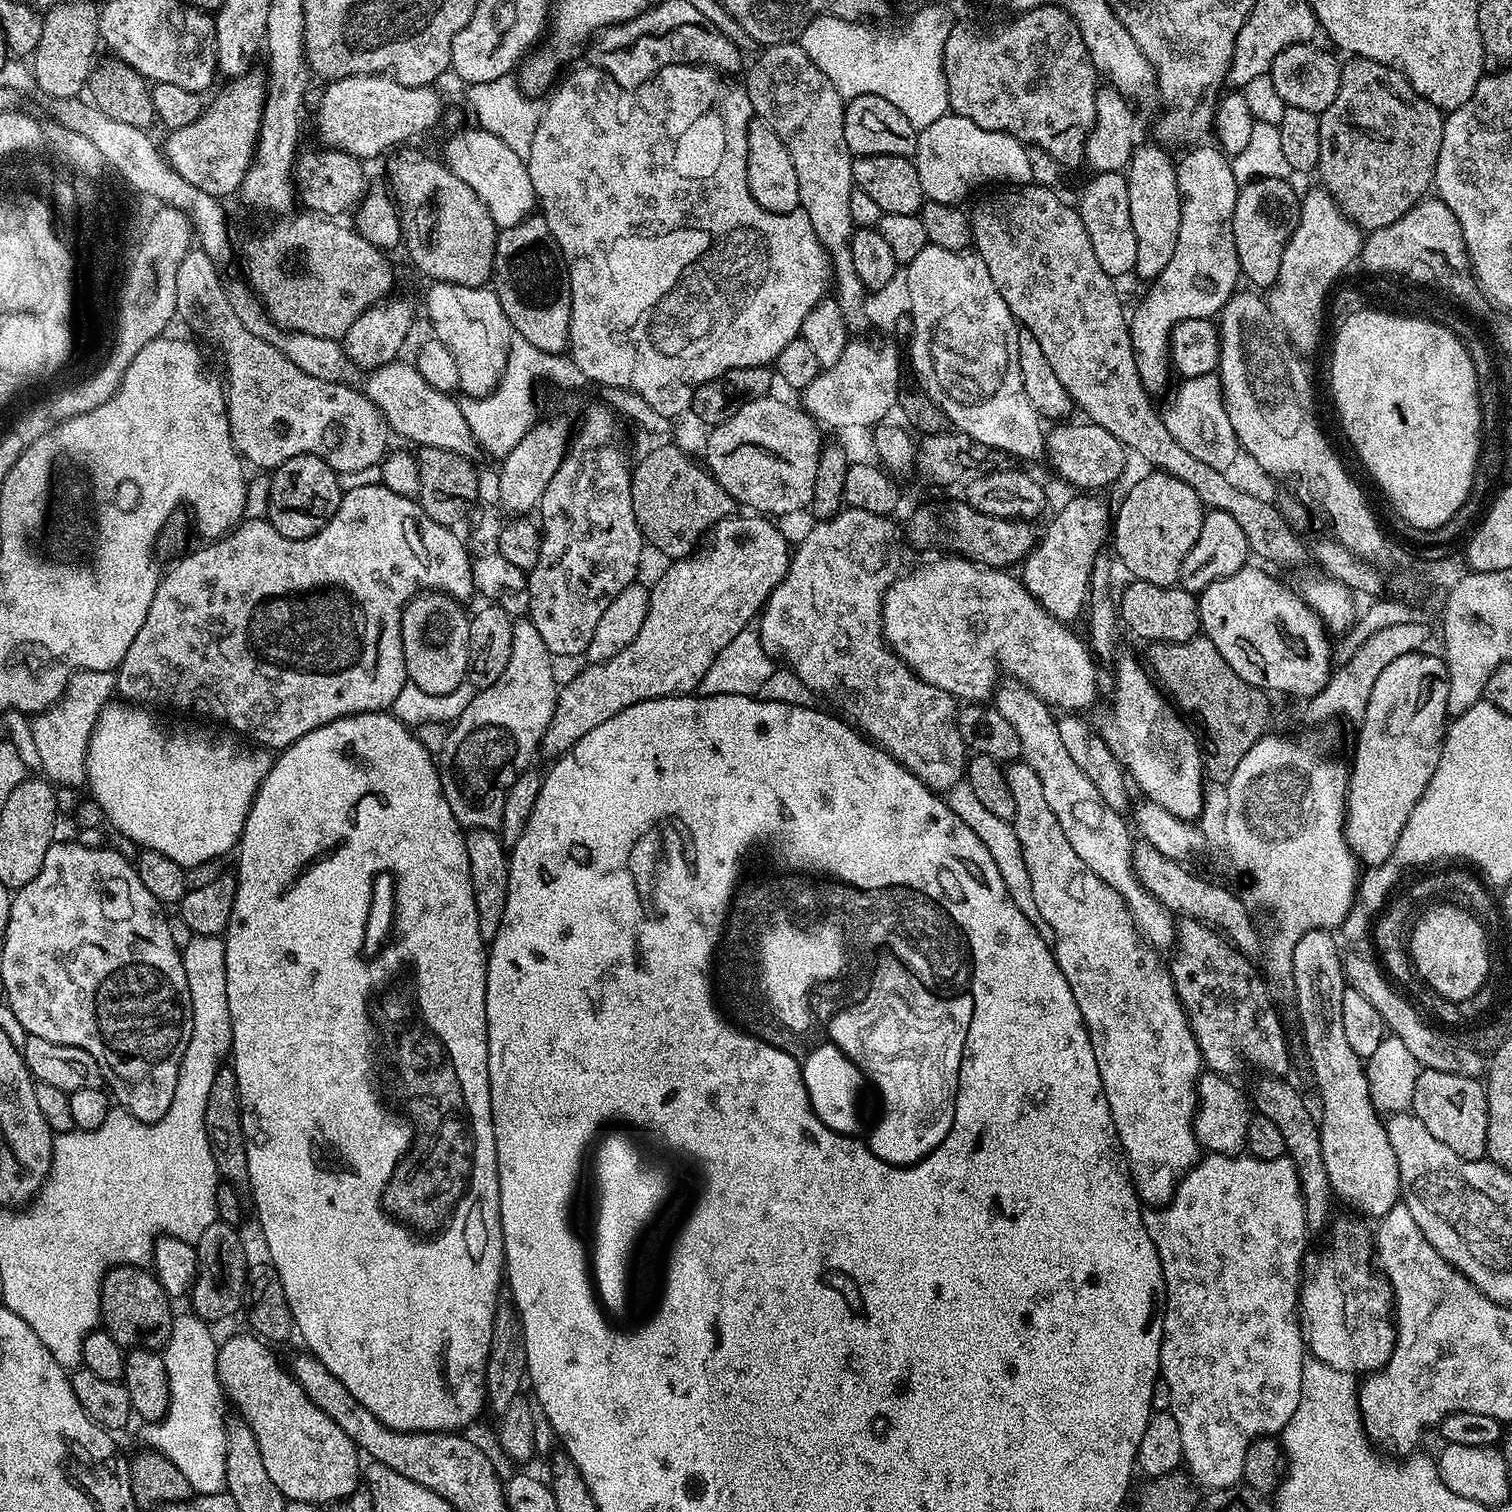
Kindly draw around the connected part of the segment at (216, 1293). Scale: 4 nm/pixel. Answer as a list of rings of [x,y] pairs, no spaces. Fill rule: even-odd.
[[[217,1220],[207,1227],[202,1237],[196,1241],[197,1276],[190,1291],[190,1299],[195,1315],[214,1322],[243,1307],[247,1291],[246,1250],[233,1225]]]

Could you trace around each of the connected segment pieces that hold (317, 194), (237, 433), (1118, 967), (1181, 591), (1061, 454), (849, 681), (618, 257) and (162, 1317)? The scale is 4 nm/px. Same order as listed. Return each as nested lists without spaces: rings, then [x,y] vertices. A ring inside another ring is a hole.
[[[323,150],[324,152],[308,152],[299,157],[296,162],[296,166],[294,169],[294,188],[295,191],[298,193],[298,200],[305,204],[307,211],[312,214],[319,214],[321,217],[324,218],[344,218],[340,216],[344,216],[349,212],[349,214],[355,213],[357,211],[358,205],[361,200],[364,199],[365,196],[368,195],[370,191],[370,185],[368,185],[368,176],[364,173],[365,165],[358,159],[357,156],[351,156],[350,154],[346,154],[345,152],[337,152],[335,150]]]
[[[199,248],[189,249],[178,266],[175,304],[180,322],[183,321],[194,333],[210,340],[222,350],[228,368],[226,395],[231,438],[241,457],[251,467],[264,468],[266,472],[279,468],[282,462],[303,453],[322,458],[339,475],[380,464],[387,455],[388,436],[392,431],[374,402],[370,402],[368,396],[357,387],[354,389],[344,382],[318,379],[306,374],[276,347],[246,330],[230,306],[227,289],[225,285],[222,286],[218,272],[219,267],[204,251]]]
[[[1012,762],[1004,768],[1004,777],[1010,786],[1010,794],[1014,797],[1014,818],[1011,822],[1018,834],[1018,842],[1022,844],[1022,858],[1026,860],[1026,870],[1030,873],[1030,886],[1034,889],[1034,903],[1038,906],[1038,914],[1042,914],[1042,918],[1046,918],[1050,930],[1054,930],[1056,961],[1062,970],[1062,974],[1066,974],[1066,982],[1070,982],[1074,1002],[1078,1002],[1078,1010],[1084,1019],[1084,1025],[1090,1038],[1090,1046],[1094,1050],[1094,1062],[1098,1062],[1098,1074],[1102,1078],[1102,1090],[1106,1094],[1106,1102],[1110,1102],[1110,1114],[1114,1118],[1118,1138],[1124,1147],[1124,1153],[1128,1159],[1128,1168],[1132,1171],[1132,1181],[1136,1184],[1136,1190],[1140,1194],[1141,1201],[1148,1202],[1156,1196],[1156,1176],[1162,1175],[1163,1172],[1176,1172],[1175,1174],[1187,1172],[1196,1163],[1202,1152],[1196,1141],[1196,1131],[1192,1125],[1198,1107],[1197,1081],[1202,1075],[1202,1061],[1198,1050],[1198,1042],[1194,1038],[1182,1002],[1176,993],[1171,971],[1165,965],[1164,968],[1160,965],[1160,960],[1156,957],[1159,955],[1149,945],[1145,944],[1144,937],[1136,929],[1136,924],[1132,921],[1132,915],[1128,913],[1126,902],[1118,894],[1118,890],[1106,886],[1106,882],[1102,882],[1102,878],[1098,878],[1098,874],[1094,874],[1094,870],[1090,870],[1090,866],[1086,866],[1086,862],[1082,862],[1082,858],[1078,858],[1078,854],[1074,854],[1074,850],[1070,847],[1070,841],[1066,839],[1066,834],[1062,831],[1062,826],[1058,826],[1058,818],[1054,818],[1054,810],[1050,810],[1050,805],[1046,803],[1046,797],[1042,791],[1042,782],[1038,782],[1038,774],[1034,774],[1034,770],[1030,770],[1030,766],[1026,763]]]
[[[1135,578],[1118,592],[1118,611],[1123,627],[1128,628],[1144,642],[1169,644],[1170,642],[1186,642],[1193,640],[1200,632],[1200,602],[1193,593],[1185,588],[1173,586],[1159,588],[1154,582],[1142,582]]]
[[[1060,422],[1055,425],[1053,432],[1049,431],[1046,436],[1047,463],[1052,463],[1052,468],[1057,477],[1064,480],[1076,490],[1100,490],[1096,488],[1104,488],[1107,484],[1112,484],[1124,472],[1124,456],[1126,457],[1126,449],[1122,442],[1118,442],[1118,438],[1114,438],[1114,434],[1110,434],[1110,430],[1102,430],[1102,426],[1091,422],[1083,422],[1084,424],[1068,424],[1072,422]]]
[[[849,507],[829,520],[816,520],[804,541],[797,548],[795,545],[782,582],[769,594],[758,618],[758,631],[773,661],[785,660],[810,691],[829,696],[877,748],[894,757],[927,788],[946,794],[966,776],[966,745],[956,721],[958,701],[946,690],[938,690],[938,686],[915,676],[884,639],[884,591],[898,576],[896,528],[892,522],[887,516]]]
[[[671,64],[658,70],[658,74],[651,76],[640,88],[629,90],[614,82],[614,78],[607,76],[601,68],[583,67],[569,74],[564,85],[562,82],[551,93],[552,101],[543,109],[534,142],[531,143],[530,158],[526,162],[530,182],[534,182],[539,211],[571,271],[595,277],[604,286],[612,288],[610,292],[616,290],[618,296],[632,292],[632,300],[648,300],[644,306],[650,308],[650,312],[646,312],[642,323],[645,326],[652,324],[652,340],[648,340],[652,342],[652,352],[646,350],[650,362],[640,362],[640,374],[634,376],[634,384],[638,395],[658,414],[675,418],[693,407],[695,391],[708,380],[717,380],[735,368],[768,366],[776,361],[784,347],[790,346],[790,342],[800,336],[806,314],[810,314],[810,310],[825,299],[827,292],[824,291],[830,288],[830,257],[822,242],[818,242],[818,234],[814,234],[814,226],[810,226],[810,218],[804,211],[771,213],[754,200],[747,184],[747,128],[754,113],[750,94],[741,81],[739,84],[731,75],[706,68],[703,64]],[[646,202],[652,204],[654,212],[660,212],[660,208],[664,212],[664,222],[662,226],[658,224],[658,230],[656,226],[646,230]],[[656,352],[664,352],[664,360],[660,360]]]
[[[118,1264],[104,1275],[100,1287],[100,1324],[121,1348],[163,1349],[170,1338],[174,1311],[173,1301],[147,1267]]]

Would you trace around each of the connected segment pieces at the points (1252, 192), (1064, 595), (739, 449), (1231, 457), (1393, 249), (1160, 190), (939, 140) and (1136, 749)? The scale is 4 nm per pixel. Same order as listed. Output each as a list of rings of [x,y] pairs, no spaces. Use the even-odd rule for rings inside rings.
[[[1283,176],[1250,180],[1236,193],[1232,229],[1240,263],[1240,275],[1245,281],[1257,284],[1252,286],[1261,288],[1260,290],[1271,288],[1278,278],[1282,250],[1286,248],[1286,242],[1300,217],[1301,193],[1292,189],[1290,181],[1291,179]]]
[[[1076,494],[1066,501],[1037,539],[1036,547],[1022,562],[1024,589],[1056,620],[1073,622],[1081,619],[1090,599],[1088,579],[1103,544],[1110,540],[1110,508],[1096,494]]]
[[[769,394],[747,402],[728,421],[713,427],[704,452],[704,462],[735,503],[745,504],[748,507],[745,509],[753,513],[777,518],[776,516],[788,516],[791,512],[800,512],[803,508],[805,511],[811,505],[814,498],[814,474],[818,474],[818,458],[822,447],[822,428],[803,407],[775,400],[774,397],[775,395]]]
[[[1216,372],[1202,374],[1198,378],[1187,378],[1181,384],[1184,385],[1177,390],[1176,397],[1168,404],[1168,409],[1163,409],[1162,412],[1166,430],[1170,430],[1174,442],[1178,442],[1178,446],[1182,446],[1182,450],[1194,454],[1194,458],[1198,458],[1198,462],[1206,462],[1206,466],[1214,466],[1214,470],[1228,472],[1231,464],[1236,460],[1236,455],[1238,457],[1241,455],[1242,449],[1239,442],[1236,441],[1234,426],[1230,426],[1230,414],[1226,414],[1219,375]]]
[[[1425,198],[1416,204],[1398,222],[1385,228],[1373,228],[1363,237],[1358,257],[1359,267],[1364,267],[1368,274],[1383,274],[1387,277],[1403,278],[1410,280],[1413,285],[1427,286],[1432,290],[1439,290],[1449,297],[1461,300],[1463,307],[1476,308],[1482,301],[1480,285],[1476,283],[1476,274],[1472,270],[1472,259],[1468,256],[1466,242],[1462,238],[1462,226],[1454,218],[1451,210],[1438,198]]]
[[[1141,143],[1133,148],[1132,158],[1126,169],[1128,189],[1130,190],[1130,226],[1134,226],[1134,238],[1138,242],[1138,254],[1134,257],[1136,263],[1135,275],[1140,275],[1144,282],[1156,279],[1162,270],[1166,270],[1170,258],[1174,258],[1174,246],[1178,246],[1178,226],[1182,222],[1180,209],[1180,191],[1176,177],[1176,164],[1159,147],[1151,148],[1150,145]]]
[[[949,114],[938,118],[930,126],[919,129],[916,138],[916,155],[914,163],[918,170],[918,182],[922,182],[922,190],[928,200],[942,202],[943,204],[959,205],[975,188],[983,184],[1000,184],[996,186],[1023,186],[1033,183],[1032,160],[1028,157],[1029,149],[1017,136],[1008,132],[991,132],[978,122],[970,122],[970,118],[962,118]]]
[[[1122,656],[1115,661],[1116,693],[1112,696],[1112,721],[1102,728],[1102,735],[1123,764],[1127,779],[1135,787],[1137,784],[1147,799],[1181,820],[1195,821],[1195,816],[1204,808],[1206,785],[1201,741],[1193,725],[1170,703],[1153,673],[1134,657]]]

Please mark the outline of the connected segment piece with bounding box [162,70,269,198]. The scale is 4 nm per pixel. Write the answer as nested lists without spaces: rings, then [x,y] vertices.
[[[249,70],[243,76],[237,76],[224,92],[214,97],[200,114],[198,122],[190,122],[190,126],[173,128],[167,133],[168,141],[163,142],[162,152],[167,164],[186,181],[198,186],[206,194],[217,198],[225,198],[233,192],[239,193],[242,182],[246,178],[252,157],[256,155],[256,146],[260,143],[260,123],[264,121],[264,104],[268,97],[269,82],[263,71]]]

